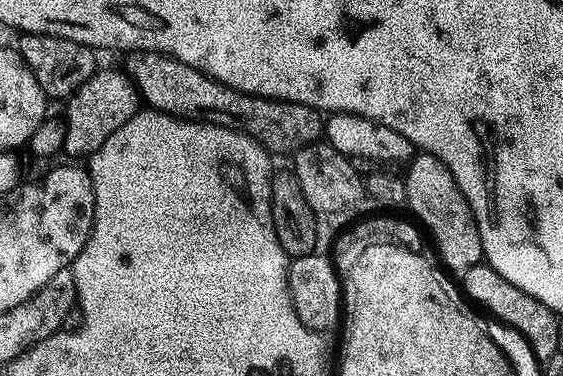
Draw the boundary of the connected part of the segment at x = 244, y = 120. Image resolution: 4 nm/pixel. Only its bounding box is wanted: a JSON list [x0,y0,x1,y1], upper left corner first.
[128,52,323,154]

